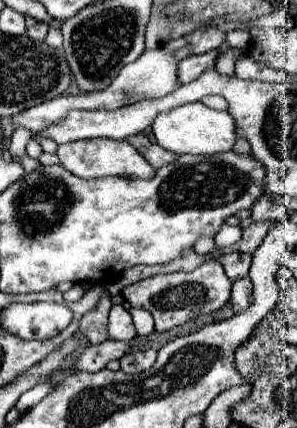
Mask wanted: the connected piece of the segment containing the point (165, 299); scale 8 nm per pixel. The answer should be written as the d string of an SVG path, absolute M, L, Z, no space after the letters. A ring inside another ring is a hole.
M211 258L203 262L199 268L193 272L175 272L175 274L159 274L145 278L141 282L135 282L123 290L123 298L131 302L135 308L145 308L153 314L155 318L155 330L165 332L175 326L181 326L197 316L213 314L217 312L223 304L229 302L231 296L231 280L227 278L223 266L219 260Z

